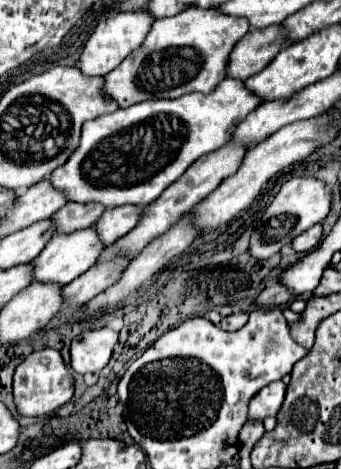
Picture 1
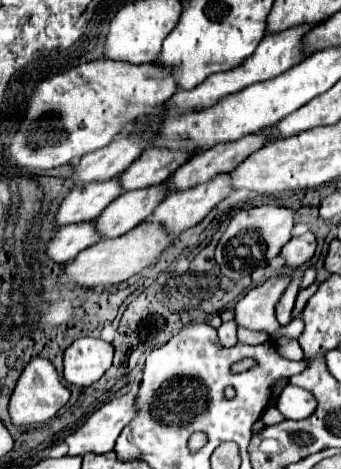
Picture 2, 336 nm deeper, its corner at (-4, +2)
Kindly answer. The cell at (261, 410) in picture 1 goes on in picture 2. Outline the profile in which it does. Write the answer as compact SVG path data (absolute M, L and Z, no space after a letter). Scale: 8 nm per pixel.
M287 384L283 394L277 398L275 406L289 420L303 420L303 418L309 418L315 412L317 400L311 392L297 388L293 384Z

